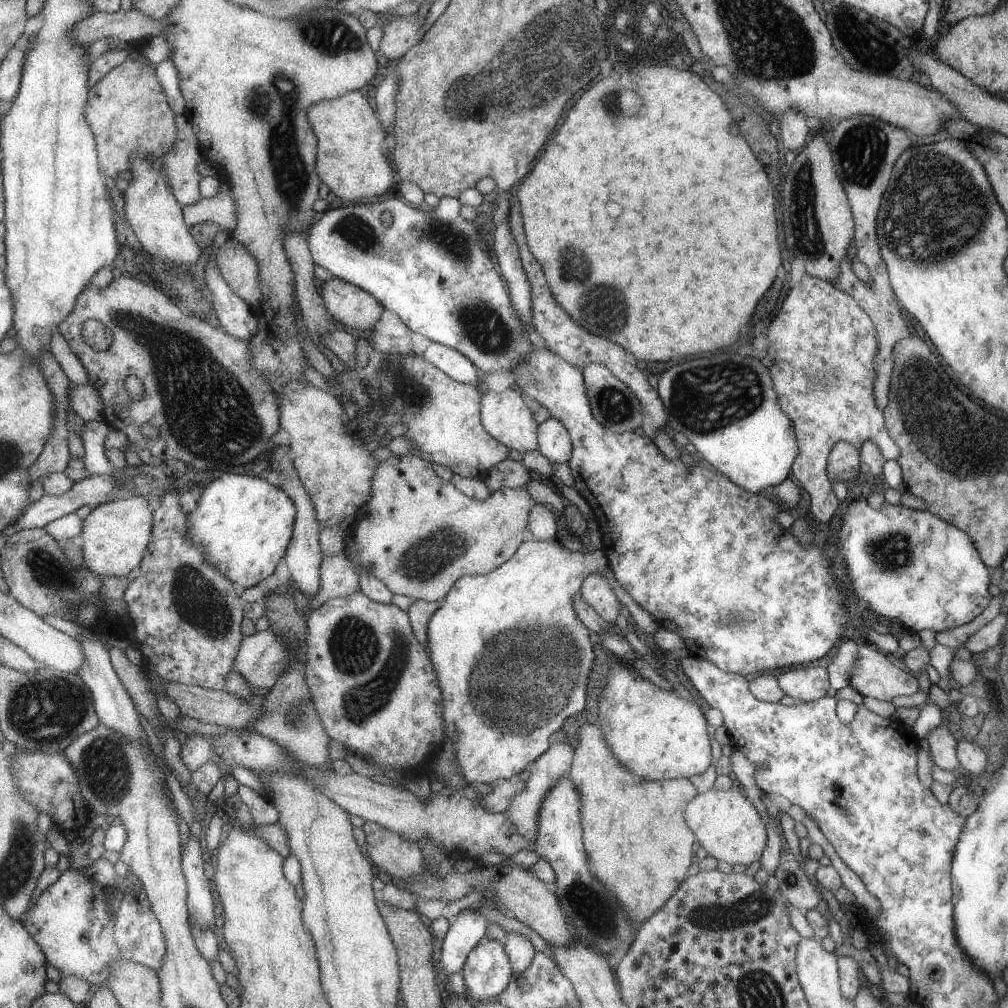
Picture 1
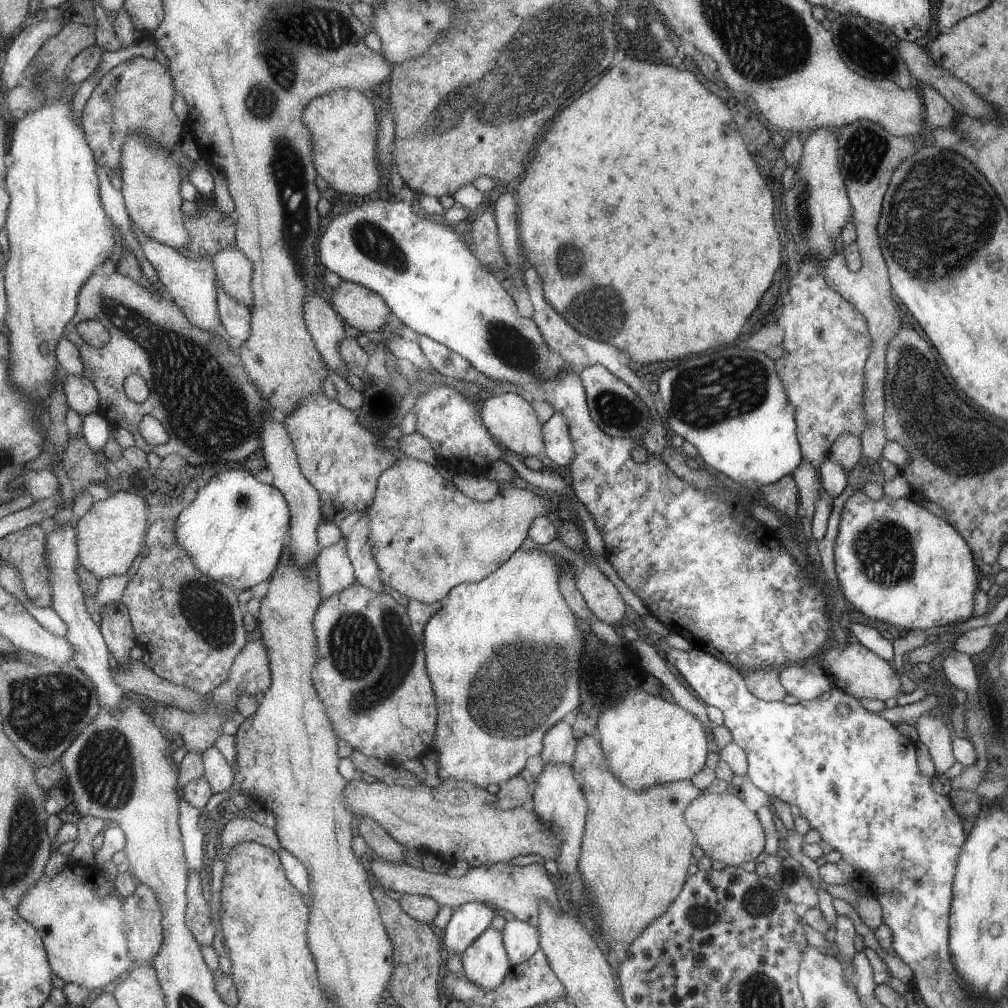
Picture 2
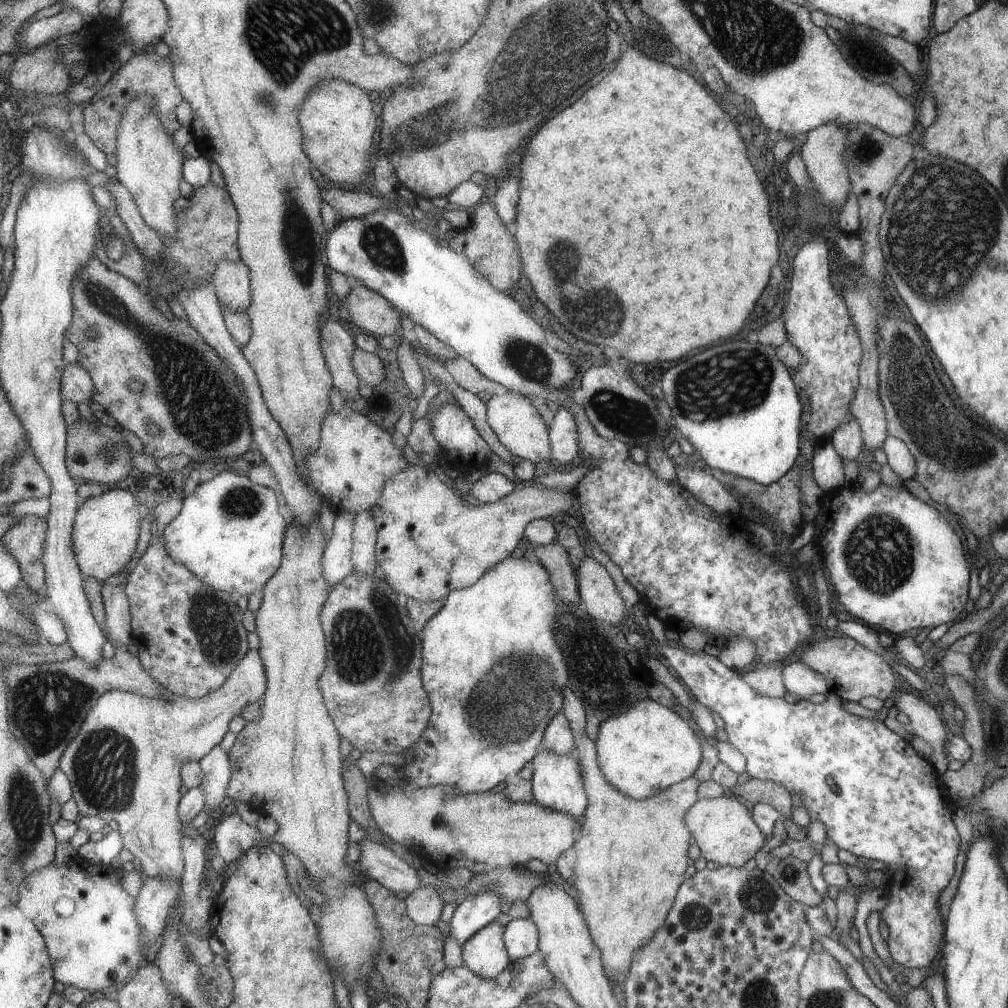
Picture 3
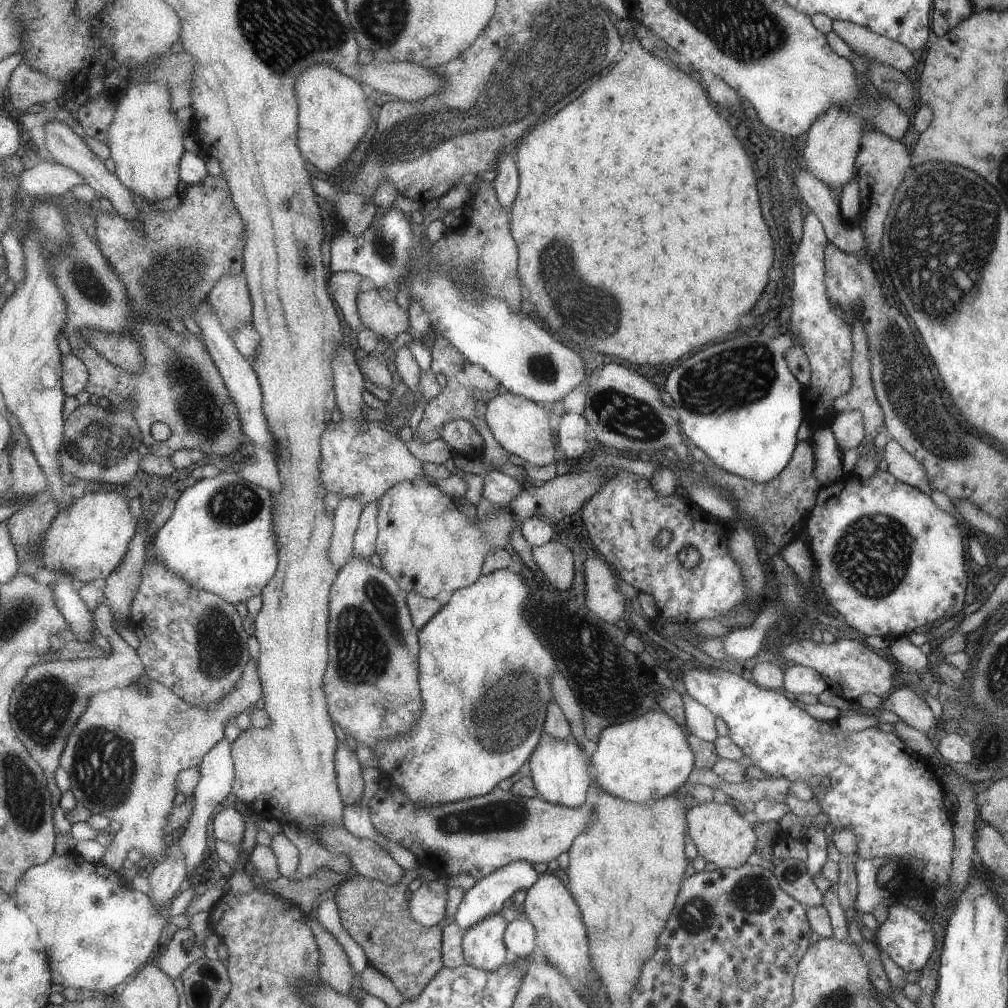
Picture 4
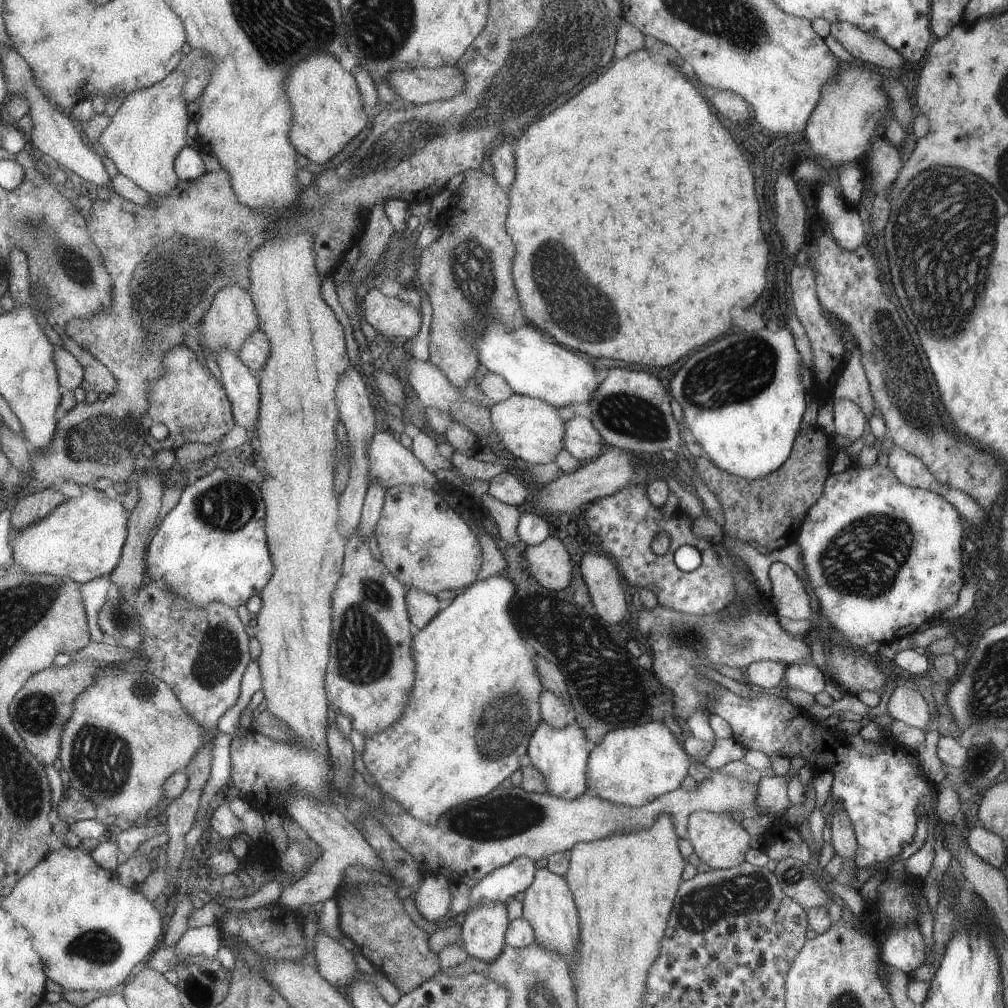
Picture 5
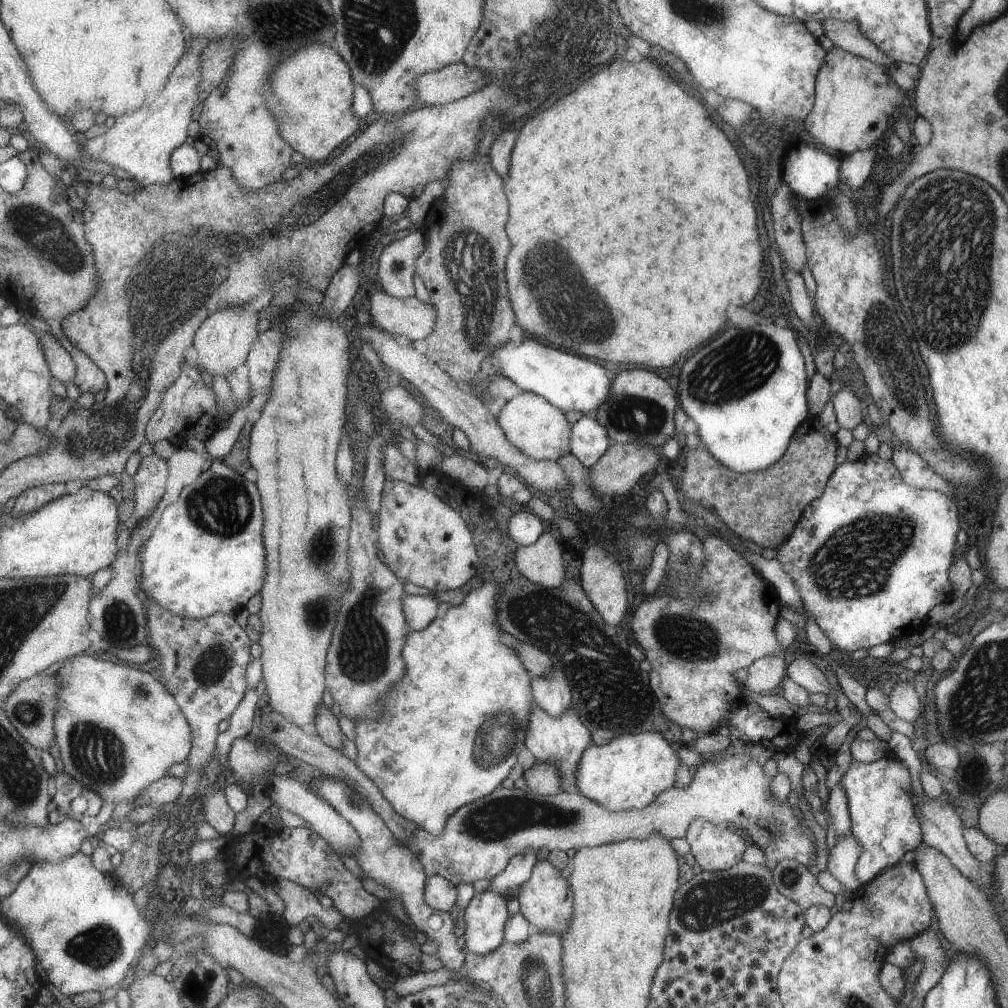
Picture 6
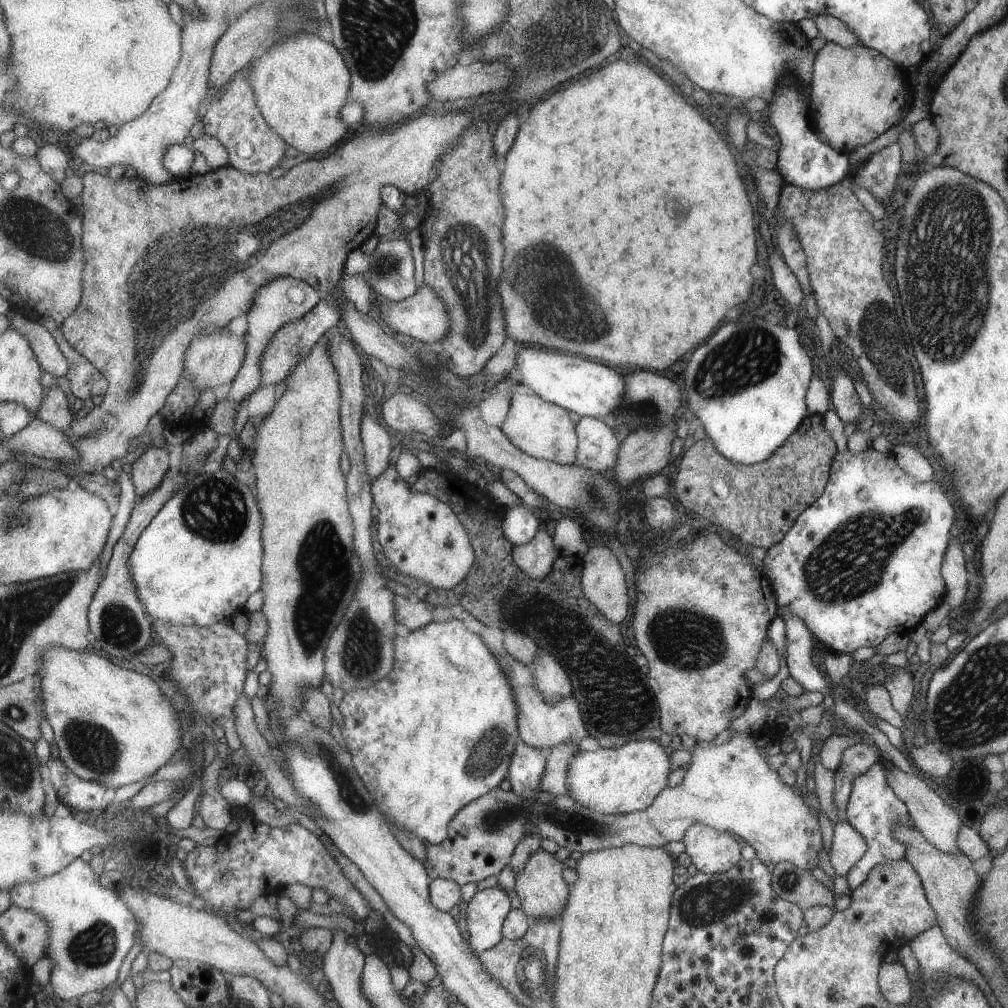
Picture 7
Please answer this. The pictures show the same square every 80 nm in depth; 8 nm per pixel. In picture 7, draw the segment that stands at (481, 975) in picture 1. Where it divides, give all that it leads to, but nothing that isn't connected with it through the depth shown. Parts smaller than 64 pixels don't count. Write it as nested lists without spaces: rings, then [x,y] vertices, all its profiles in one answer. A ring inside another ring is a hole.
[[[498,885],[477,890],[469,899],[465,908],[466,934],[477,954],[503,938],[502,922],[509,911],[509,896]]]

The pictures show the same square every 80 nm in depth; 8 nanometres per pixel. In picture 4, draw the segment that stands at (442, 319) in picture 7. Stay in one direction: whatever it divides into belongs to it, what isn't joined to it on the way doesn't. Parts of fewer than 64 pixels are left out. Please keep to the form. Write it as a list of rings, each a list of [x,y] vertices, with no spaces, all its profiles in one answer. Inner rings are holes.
[[[365,285],[365,287],[358,292],[355,302],[363,328],[372,330],[379,338],[387,337],[398,342],[404,338],[407,330],[410,331],[409,329],[412,329],[410,326],[409,313],[399,307],[397,303],[395,303],[395,300],[383,299],[375,288]]]

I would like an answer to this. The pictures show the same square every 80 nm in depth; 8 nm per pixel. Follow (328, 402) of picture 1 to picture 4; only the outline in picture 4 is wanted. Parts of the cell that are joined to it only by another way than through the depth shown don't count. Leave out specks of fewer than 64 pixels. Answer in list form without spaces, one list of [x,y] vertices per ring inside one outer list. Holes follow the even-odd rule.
[[[345,419],[341,420],[340,424],[332,425],[326,428],[326,431],[323,432],[321,436],[321,472],[320,479],[324,484],[324,494],[325,492],[337,492],[340,498],[345,498],[348,496],[354,496],[356,499],[359,499],[362,502],[362,506],[365,503],[370,503],[371,501],[377,501],[378,498],[390,487],[393,486],[396,482],[410,481],[416,479],[417,477],[427,476],[423,473],[421,469],[421,461],[419,461],[415,456],[412,455],[412,450],[407,448],[407,444],[403,443],[399,438],[396,438],[392,429],[387,426],[374,425],[372,422],[363,420],[361,423],[357,420]]]

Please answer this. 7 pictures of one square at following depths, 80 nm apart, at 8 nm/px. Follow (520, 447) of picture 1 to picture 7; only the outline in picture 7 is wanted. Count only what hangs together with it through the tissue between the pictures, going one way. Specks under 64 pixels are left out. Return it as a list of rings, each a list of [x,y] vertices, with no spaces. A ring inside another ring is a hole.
[[[511,395],[508,411],[500,426],[509,442],[525,454],[536,459],[545,459],[560,465],[575,462],[575,433],[567,410],[559,405],[544,401],[540,396]]]

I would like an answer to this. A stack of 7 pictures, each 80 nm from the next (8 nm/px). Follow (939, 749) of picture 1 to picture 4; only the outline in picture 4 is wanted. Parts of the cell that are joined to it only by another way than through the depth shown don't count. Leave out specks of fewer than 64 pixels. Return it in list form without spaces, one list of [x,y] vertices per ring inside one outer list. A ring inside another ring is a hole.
[[[909,686],[899,688],[879,703],[877,710],[893,712],[905,724],[924,734],[933,726],[939,731],[939,720],[933,718],[929,706],[923,696]]]

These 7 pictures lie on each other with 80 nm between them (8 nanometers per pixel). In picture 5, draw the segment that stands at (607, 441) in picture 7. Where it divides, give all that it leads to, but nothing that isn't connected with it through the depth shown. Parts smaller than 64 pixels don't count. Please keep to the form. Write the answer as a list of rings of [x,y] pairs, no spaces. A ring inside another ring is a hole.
[[[576,415],[566,422],[564,433],[566,447],[564,448],[573,458],[591,461],[601,452],[602,436],[593,428],[591,421]]]

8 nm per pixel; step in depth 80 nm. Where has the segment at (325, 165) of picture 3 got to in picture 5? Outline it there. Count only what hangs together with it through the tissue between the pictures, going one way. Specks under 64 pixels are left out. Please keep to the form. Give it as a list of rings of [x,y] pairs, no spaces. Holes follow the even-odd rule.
[[[317,51],[294,66],[284,78],[284,91],[292,113],[290,143],[301,156],[315,164],[323,164],[334,157],[338,153],[337,148],[343,148],[365,124],[359,92],[353,76],[341,68],[331,53]]]

